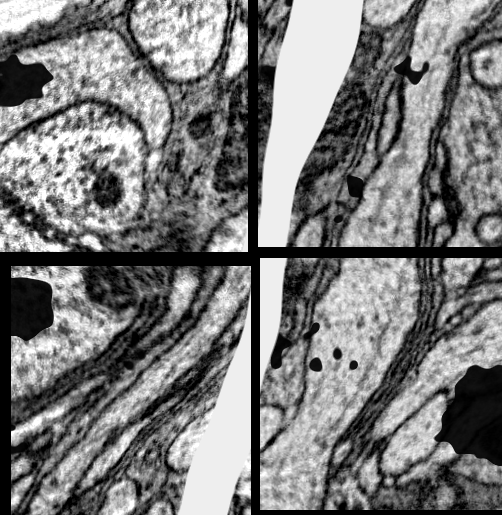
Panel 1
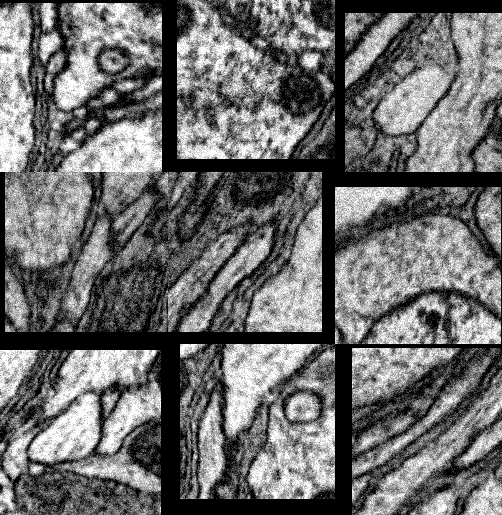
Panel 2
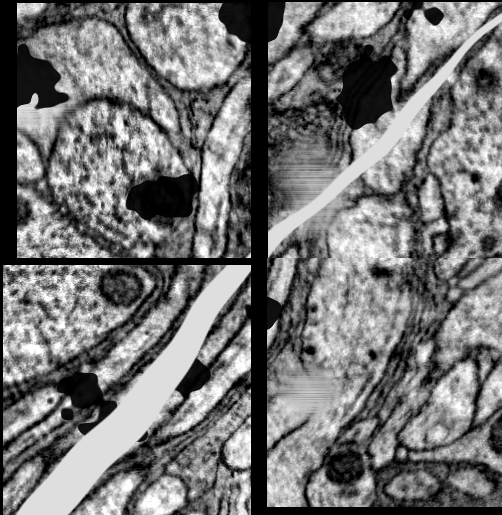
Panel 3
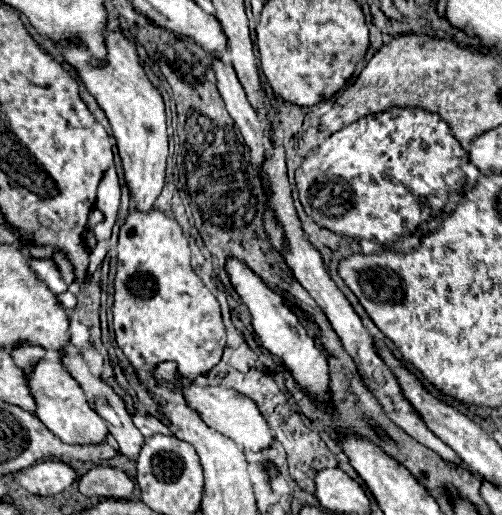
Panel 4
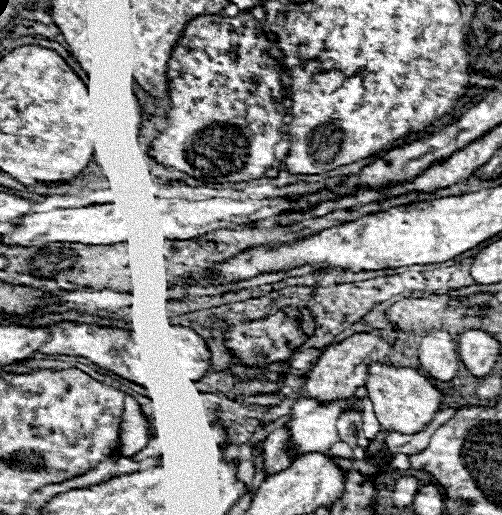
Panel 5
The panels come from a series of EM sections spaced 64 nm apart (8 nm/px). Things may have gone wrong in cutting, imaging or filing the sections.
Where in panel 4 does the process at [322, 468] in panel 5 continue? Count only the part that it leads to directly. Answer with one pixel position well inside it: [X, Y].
[62, 409]

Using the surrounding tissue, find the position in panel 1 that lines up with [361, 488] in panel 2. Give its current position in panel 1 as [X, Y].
[20, 492]

